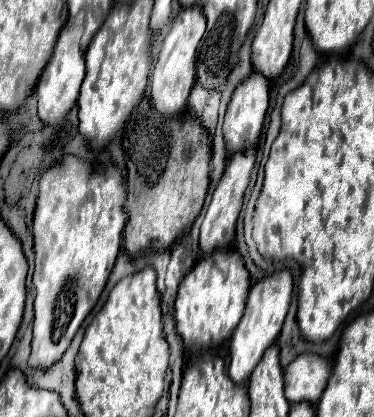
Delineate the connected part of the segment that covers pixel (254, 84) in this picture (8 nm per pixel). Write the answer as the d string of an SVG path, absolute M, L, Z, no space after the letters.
M253 72L235 88L225 112L223 136L231 154L259 140L267 106L269 80L259 72Z

